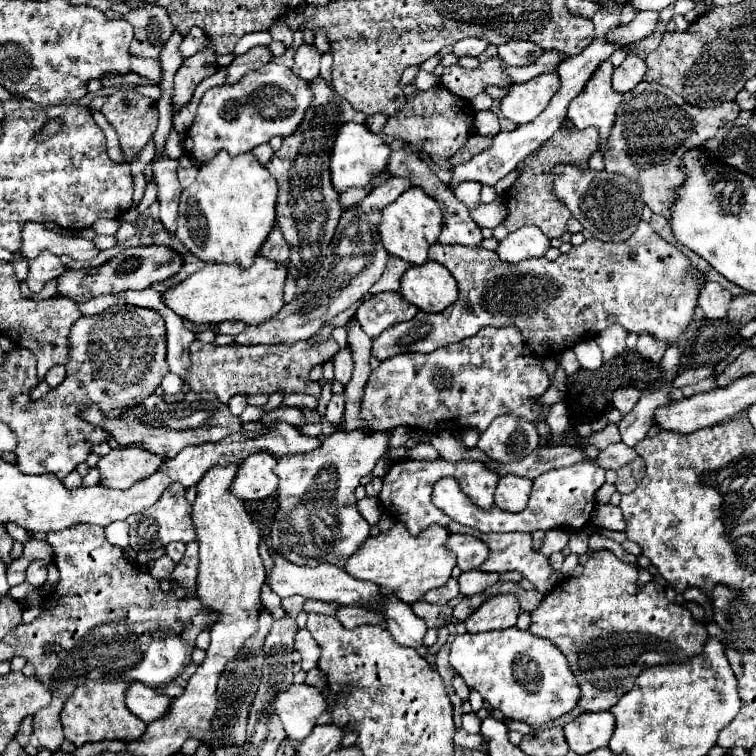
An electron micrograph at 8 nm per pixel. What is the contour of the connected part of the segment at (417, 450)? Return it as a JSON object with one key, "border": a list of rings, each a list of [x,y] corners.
{"border":[[[418,443],[412,449],[406,449],[408,459],[424,459],[424,461],[432,461],[438,457],[438,451],[430,445],[430,443]]]}

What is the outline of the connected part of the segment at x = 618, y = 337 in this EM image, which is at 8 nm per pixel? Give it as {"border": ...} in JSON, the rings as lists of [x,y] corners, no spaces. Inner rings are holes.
{"border":[[[606,327],[598,337],[596,343],[600,345],[602,353],[604,353],[604,361],[614,359],[618,353],[622,353],[626,349],[626,335],[628,331],[624,331],[624,327]]]}

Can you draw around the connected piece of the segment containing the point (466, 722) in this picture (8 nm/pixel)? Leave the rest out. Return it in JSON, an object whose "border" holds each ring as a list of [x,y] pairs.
{"border":[[[466,713],[462,715],[462,727],[468,731],[468,733],[480,733],[480,719],[476,713]]]}

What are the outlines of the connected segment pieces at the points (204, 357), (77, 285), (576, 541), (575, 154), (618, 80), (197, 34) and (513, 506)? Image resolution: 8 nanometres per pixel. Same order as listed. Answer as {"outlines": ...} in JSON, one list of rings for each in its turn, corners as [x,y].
{"outlines":[[[[334,337],[322,339],[318,343],[312,341],[300,341],[300,343],[278,343],[278,345],[256,345],[256,347],[244,347],[244,345],[206,345],[194,341],[190,345],[191,366],[185,383],[195,393],[200,391],[212,391],[218,395],[222,403],[228,403],[228,399],[236,393],[242,395],[254,395],[254,393],[310,393],[314,397],[320,395],[320,383],[312,381],[310,369],[314,365],[330,361],[338,353],[340,345]]],[[[140,245],[128,247],[120,255],[112,257],[100,267],[86,267],[86,269],[66,269],[66,273],[58,279],[58,295],[70,297],[72,301],[88,301],[98,295],[110,295],[126,289],[146,289],[152,283],[160,283],[170,279],[174,273],[180,271],[182,255],[172,251],[164,245]]],[[[574,531],[574,533],[570,533],[568,547],[570,547],[570,551],[576,553],[576,555],[586,553],[586,549],[588,549],[588,533],[584,533],[584,531]]],[[[560,127],[556,135],[552,135],[552,139],[548,139],[548,143],[540,147],[540,151],[536,151],[536,155],[530,155],[528,159],[524,159],[524,163],[520,163],[518,177],[504,195],[504,203],[508,203],[508,219],[504,221],[506,229],[516,231],[524,225],[536,225],[550,239],[562,237],[568,219],[572,219],[572,213],[568,211],[568,207],[564,207],[564,203],[560,203],[552,195],[552,167],[560,163],[572,163],[574,167],[584,167],[588,165],[590,155],[598,149],[600,149],[600,133],[596,131],[596,127],[588,127],[584,131],[576,127]]],[[[628,53],[628,57],[624,59],[624,63],[614,69],[612,87],[614,87],[618,93],[626,93],[626,91],[630,91],[636,83],[642,81],[644,73],[646,73],[646,63],[644,63],[644,59],[636,57],[634,53]]],[[[192,27],[189,34],[182,39],[182,45],[180,45],[180,53],[184,57],[190,57],[201,51],[206,45],[207,36],[203,29],[200,27]]],[[[512,473],[502,475],[494,493],[494,503],[504,511],[518,513],[528,503],[530,487],[532,487],[532,481],[528,477],[520,477]]]]}

